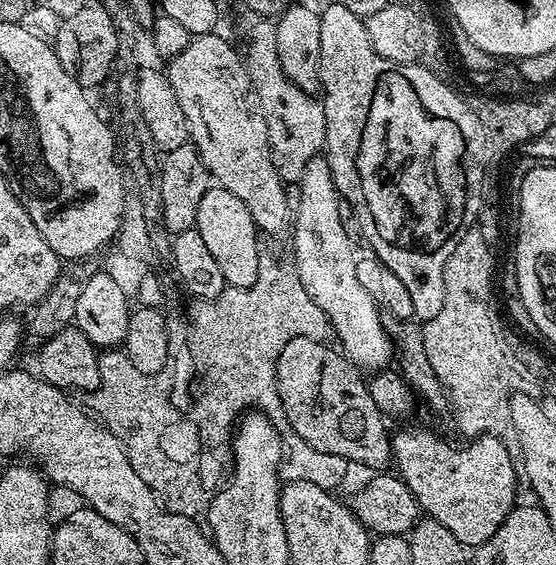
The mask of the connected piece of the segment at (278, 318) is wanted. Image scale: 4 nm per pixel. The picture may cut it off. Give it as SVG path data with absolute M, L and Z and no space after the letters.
M263 251L260 275L256 275L252 287L227 287L216 299L199 300L190 313L190 321L171 316L168 324L172 360L156 375L146 377L134 370L121 348L99 352L100 385L93 394L98 404L97 416L101 424L122 441L136 475L148 483L150 490L158 494L162 504L173 513L198 519L208 512L215 490L223 484L231 468L232 438L243 414L257 411L275 423L283 420L282 400L278 394L280 351L297 337L326 341L331 336L330 320L316 307L308 291L304 291L297 272L286 265L281 265L269 251Z

